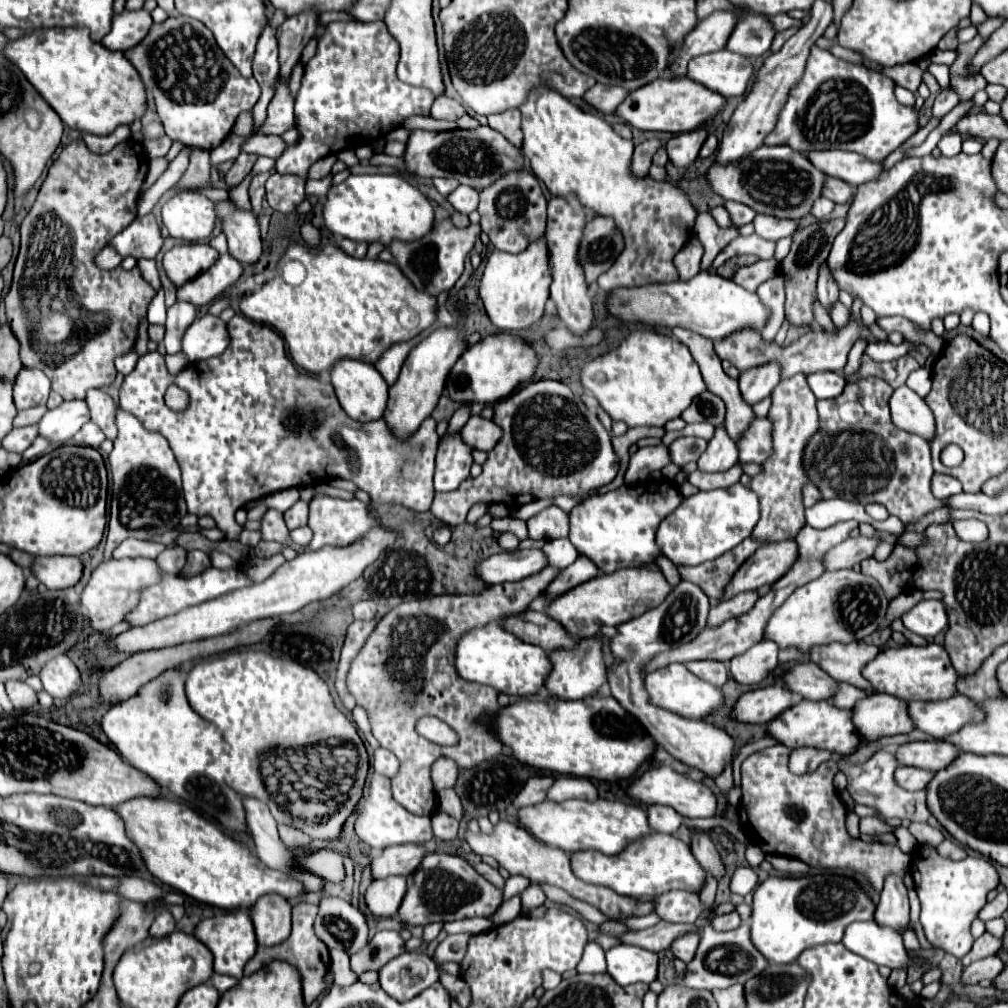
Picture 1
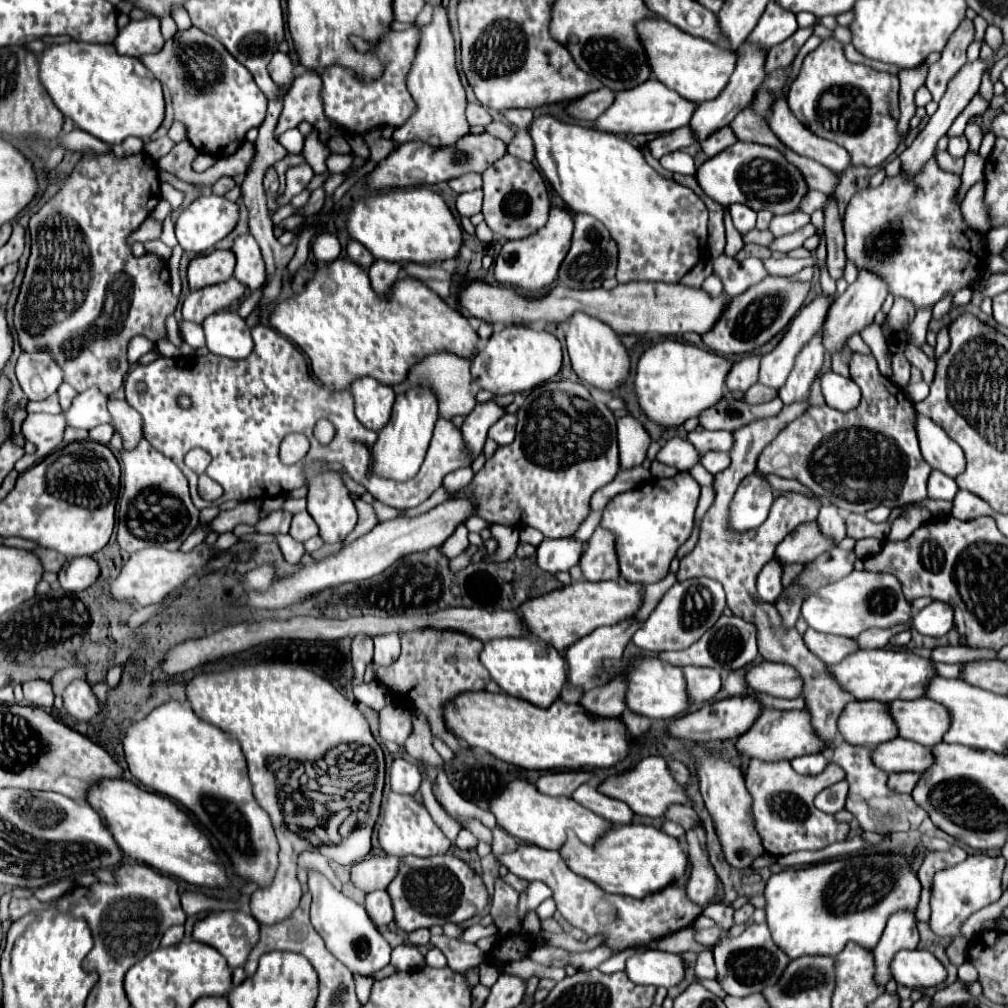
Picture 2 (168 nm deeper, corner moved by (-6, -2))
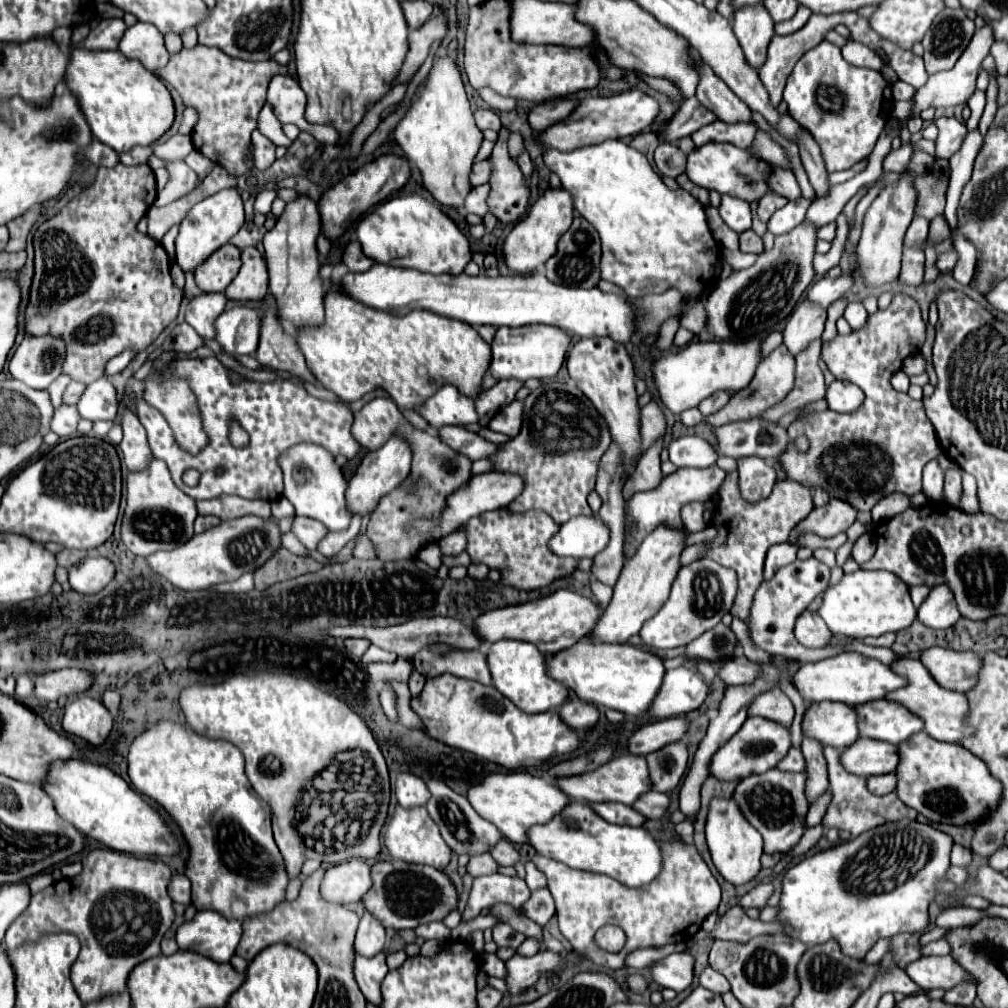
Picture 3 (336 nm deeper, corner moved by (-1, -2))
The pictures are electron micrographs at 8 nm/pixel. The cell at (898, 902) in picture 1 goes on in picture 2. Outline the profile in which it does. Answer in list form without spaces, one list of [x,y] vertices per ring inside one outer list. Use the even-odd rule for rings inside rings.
[[[896,911],[888,917],[886,929],[882,939],[878,941],[874,955],[876,955],[876,969],[880,975],[880,983],[886,985],[886,981],[892,977],[888,971],[888,959],[900,949],[916,949],[918,945],[918,929],[916,929],[916,917],[914,911]]]

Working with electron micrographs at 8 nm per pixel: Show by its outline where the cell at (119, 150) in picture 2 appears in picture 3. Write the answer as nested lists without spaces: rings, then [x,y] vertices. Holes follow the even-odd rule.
[[[133,147],[131,151],[121,153],[119,159],[123,165],[147,165],[151,155],[153,155],[151,147]]]

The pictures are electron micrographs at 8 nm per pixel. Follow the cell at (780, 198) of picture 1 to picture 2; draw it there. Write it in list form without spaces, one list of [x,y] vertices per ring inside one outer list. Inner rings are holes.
[[[736,141],[732,147],[708,159],[696,171],[696,179],[702,191],[718,201],[722,207],[742,203],[754,211],[768,209],[774,215],[798,211],[802,199],[808,193],[808,183],[802,171],[794,163],[790,163],[780,149],[748,141]]]

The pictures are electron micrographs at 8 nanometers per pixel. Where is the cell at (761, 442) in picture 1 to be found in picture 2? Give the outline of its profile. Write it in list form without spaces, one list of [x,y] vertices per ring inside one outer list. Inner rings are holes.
[[[854,353],[850,361],[852,381],[862,389],[862,401],[856,409],[848,413],[840,413],[830,409],[828,405],[812,405],[798,419],[788,423],[780,435],[764,447],[758,457],[760,473],[774,473],[786,479],[796,479],[806,485],[814,495],[826,499],[842,511],[866,513],[878,505],[886,505],[890,509],[902,507],[908,503],[918,503],[928,497],[928,477],[932,467],[920,455],[916,433],[912,431],[912,411],[914,403],[906,397],[906,393],[884,377],[878,371],[876,359],[872,355]]]

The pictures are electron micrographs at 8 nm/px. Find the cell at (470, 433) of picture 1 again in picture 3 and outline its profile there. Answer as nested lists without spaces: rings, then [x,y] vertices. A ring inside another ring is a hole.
[[[513,401],[493,417],[489,429],[515,437],[521,429],[521,421],[523,421],[523,401]]]

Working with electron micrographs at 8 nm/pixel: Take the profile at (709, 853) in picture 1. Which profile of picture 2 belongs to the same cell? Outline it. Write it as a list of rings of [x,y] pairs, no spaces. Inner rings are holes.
[[[670,807],[666,819],[680,823],[686,831],[694,829],[700,823],[700,817],[698,817],[698,813],[692,807]]]

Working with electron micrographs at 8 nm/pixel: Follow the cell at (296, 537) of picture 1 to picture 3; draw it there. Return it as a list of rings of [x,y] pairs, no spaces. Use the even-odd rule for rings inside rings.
[[[353,517],[353,519],[351,519],[351,525],[349,525],[347,529],[343,529],[343,531],[331,531],[331,533],[317,545],[317,551],[323,553],[325,557],[337,555],[351,539],[357,537],[359,527],[361,527],[361,519],[359,519],[359,517]]]

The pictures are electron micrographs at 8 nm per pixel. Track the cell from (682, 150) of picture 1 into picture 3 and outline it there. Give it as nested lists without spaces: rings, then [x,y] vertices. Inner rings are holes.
[[[763,3],[741,7],[733,19],[733,33],[739,39],[739,45],[747,61],[757,69],[765,63],[767,45],[773,33],[773,19]]]

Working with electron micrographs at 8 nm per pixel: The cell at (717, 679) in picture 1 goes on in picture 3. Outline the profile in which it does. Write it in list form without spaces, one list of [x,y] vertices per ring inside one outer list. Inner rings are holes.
[[[687,667],[669,669],[647,715],[655,719],[685,715],[693,709],[699,709],[705,697],[707,697],[707,683],[695,669]]]

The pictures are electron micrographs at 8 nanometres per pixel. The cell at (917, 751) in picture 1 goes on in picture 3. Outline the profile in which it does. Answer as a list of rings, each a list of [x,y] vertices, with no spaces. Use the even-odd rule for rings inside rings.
[[[859,737],[855,743],[851,743],[851,747],[843,751],[839,761],[845,771],[871,777],[893,773],[899,763],[899,755],[897,747],[891,747],[891,743],[879,743],[875,739]]]

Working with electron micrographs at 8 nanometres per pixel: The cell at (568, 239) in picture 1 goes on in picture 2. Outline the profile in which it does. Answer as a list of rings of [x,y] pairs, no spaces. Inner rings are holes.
[[[576,311],[566,323],[564,323],[564,331],[566,331],[566,345],[568,345],[568,355],[572,361],[572,369],[576,371],[576,375],[600,389],[612,391],[616,389],[628,375],[630,369],[630,359],[628,353],[624,349],[624,345],[620,343],[618,335],[600,319],[586,315],[582,311]]]

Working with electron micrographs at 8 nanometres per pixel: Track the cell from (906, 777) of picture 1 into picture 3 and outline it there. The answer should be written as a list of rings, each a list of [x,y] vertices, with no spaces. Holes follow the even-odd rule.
[[[887,773],[887,775],[877,775],[877,777],[869,777],[867,779],[867,789],[875,795],[887,795],[895,789],[895,773]]]

